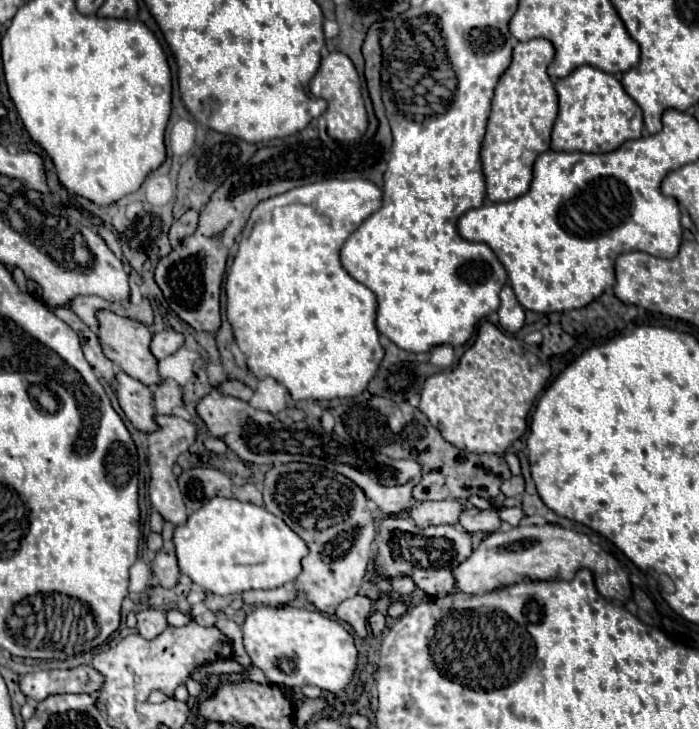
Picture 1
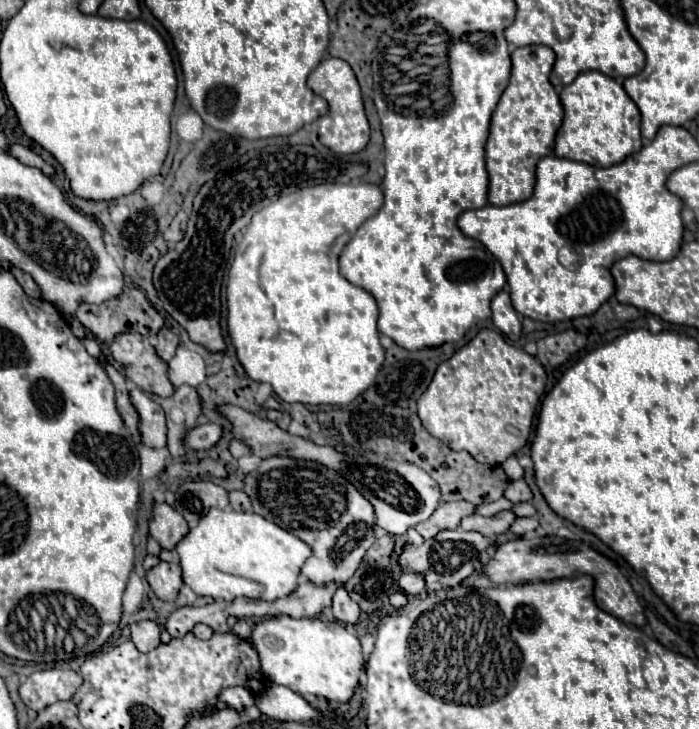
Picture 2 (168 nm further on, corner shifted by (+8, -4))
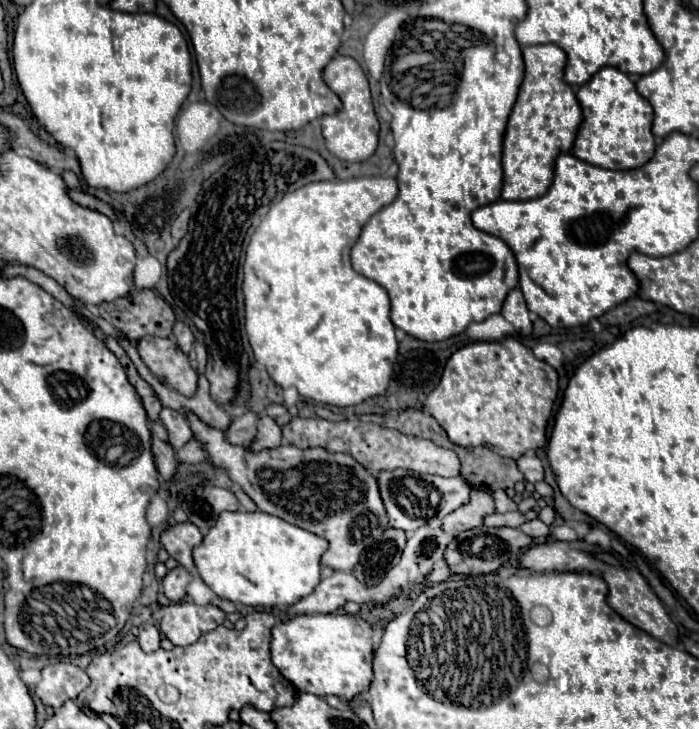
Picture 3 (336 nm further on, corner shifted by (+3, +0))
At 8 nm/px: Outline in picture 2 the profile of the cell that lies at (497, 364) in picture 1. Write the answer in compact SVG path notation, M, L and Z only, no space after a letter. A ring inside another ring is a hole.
M482 328L472 342L436 368L430 386L418 400L418 416L424 428L438 440L446 442L452 450L466 450L478 462L502 464L508 456L526 446L536 404L544 394L544 384L546 372L534 356L510 346L498 332Z

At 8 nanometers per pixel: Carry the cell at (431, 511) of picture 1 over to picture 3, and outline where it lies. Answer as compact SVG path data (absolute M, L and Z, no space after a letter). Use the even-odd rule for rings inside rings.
M471 490L471 502L465 504L465 508L457 508L457 512L445 516L443 528L447 532L461 532L479 528L483 524L483 518L495 512L495 504L491 498L491 492L487 490Z

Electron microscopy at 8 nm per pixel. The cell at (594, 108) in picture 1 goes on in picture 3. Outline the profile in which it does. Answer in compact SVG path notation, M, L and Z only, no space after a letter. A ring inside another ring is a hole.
M601 68L587 84L577 90L583 108L583 124L577 134L573 156L607 170L641 168L655 154L655 136L651 132L653 108L635 90L635 84L617 68Z

